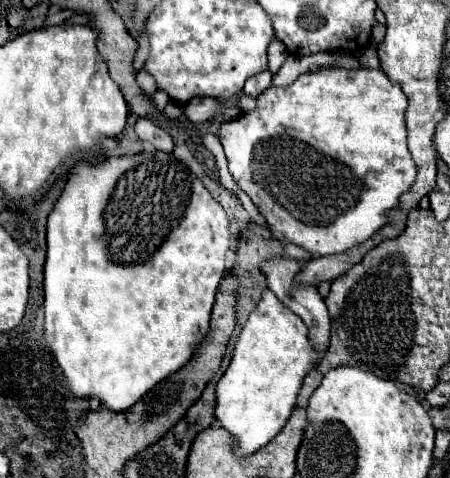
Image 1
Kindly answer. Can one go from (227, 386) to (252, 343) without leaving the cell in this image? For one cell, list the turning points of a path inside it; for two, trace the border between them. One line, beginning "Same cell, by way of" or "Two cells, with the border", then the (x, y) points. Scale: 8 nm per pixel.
Same cell, by way of (229, 387), (247, 362), (247, 351)

